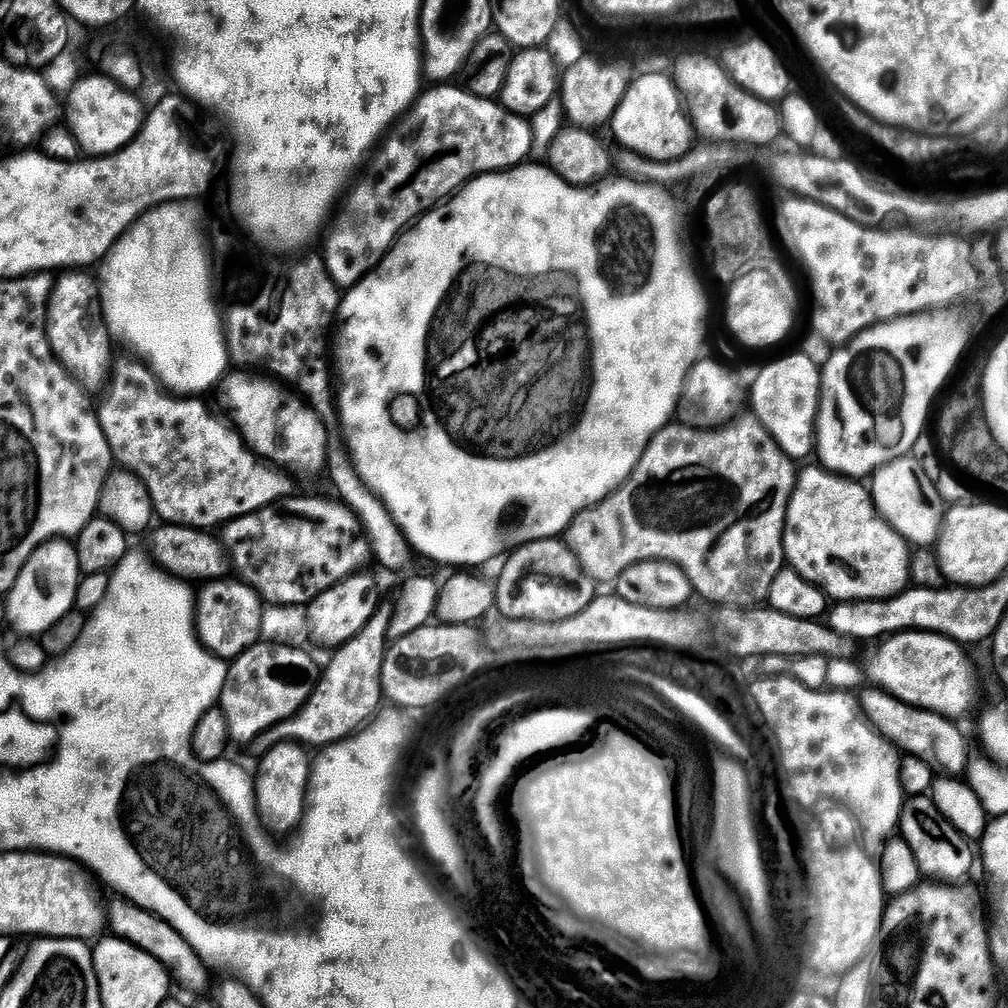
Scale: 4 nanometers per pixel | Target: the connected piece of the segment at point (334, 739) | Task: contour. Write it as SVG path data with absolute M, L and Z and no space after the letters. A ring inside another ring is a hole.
M381 603L370 618L370 622L366 622L364 629L354 639L336 648L340 656L352 656L352 660L344 660L344 664L348 664L352 672L344 672L344 676L332 676L332 672L324 668L322 675L317 679L316 687L312 690L312 696L301 706L300 711L290 719L266 729L262 734L258 734L258 738L252 740L250 751L253 752L253 757L265 756L269 750L279 744L293 742L301 746L336 744L339 740L347 740L355 736L372 720L370 718L375 714L376 707L380 702L382 703L380 680L385 652L388 651L390 645L388 628L392 625L393 611L391 603L389 605ZM336 680L348 680L348 688L352 688L352 704L356 704L356 720L352 720L352 712L348 712L348 716L336 716L336 700L328 700L328 684L336 688ZM328 712L332 712L332 716L328 716Z

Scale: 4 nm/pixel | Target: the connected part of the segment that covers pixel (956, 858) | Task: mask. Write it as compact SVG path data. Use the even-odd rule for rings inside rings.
M931 795L913 796L904 803L903 814L900 816L899 835L910 846L910 850L914 850L914 858L918 862L921 873L925 877L931 878L936 882L943 882L948 886L956 886L964 880L972 872L972 867L977 867L978 852L974 849L973 841L968 840L958 830L954 830L954 826L950 826L950 822L946 822L946 818L942 818L942 810L938 810L938 806L934 806Z

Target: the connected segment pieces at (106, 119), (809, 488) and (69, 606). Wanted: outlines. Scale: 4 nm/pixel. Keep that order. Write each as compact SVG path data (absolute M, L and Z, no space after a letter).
M105 74L77 79L66 99L66 127L74 134L81 153L92 158L109 156L125 148L140 133L146 119L146 108L135 100L137 97Z
M823 466L808 468L799 473L796 478L796 489L792 492L792 497L788 503L788 513L784 523L784 559L802 578L806 578L814 586L823 590L825 596L836 602L855 602L857 600L890 600L894 596L899 596L901 592L909 587L910 577L910 545L903 536L898 535L895 530L889 526L887 520L881 516L880 511L876 509L876 502L872 498L872 493L867 487L864 488L859 479L849 478L847 476L837 476L835 472L829 472Z
M57 538L44 543L30 556L11 591L7 593L6 612L13 630L24 638L43 635L66 613L73 611L82 573L75 545Z

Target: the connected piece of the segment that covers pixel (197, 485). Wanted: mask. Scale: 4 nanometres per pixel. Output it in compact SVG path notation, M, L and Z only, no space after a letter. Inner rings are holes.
M131 358L132 360L117 359L111 365L110 371L106 377L106 383L103 385L104 397L101 398L100 404L98 400L98 415L100 425L106 434L106 442L110 446L115 463L119 465L125 472L133 472L136 477L146 486L146 490L150 490L150 498L152 499L152 510L157 517L160 516L165 525L179 524L186 528L198 528L201 530L212 530L212 527L223 526L229 520L236 520L240 516L245 516L251 512L257 512L260 508L267 508L269 504L277 503L281 500L289 499L293 495L292 480L287 471L279 466L273 466L266 460L259 459L255 452L244 442L244 438L239 428L227 415L219 416L214 409L208 408L208 404L199 395L177 394L164 387L156 375L148 367L147 363L140 358Z

